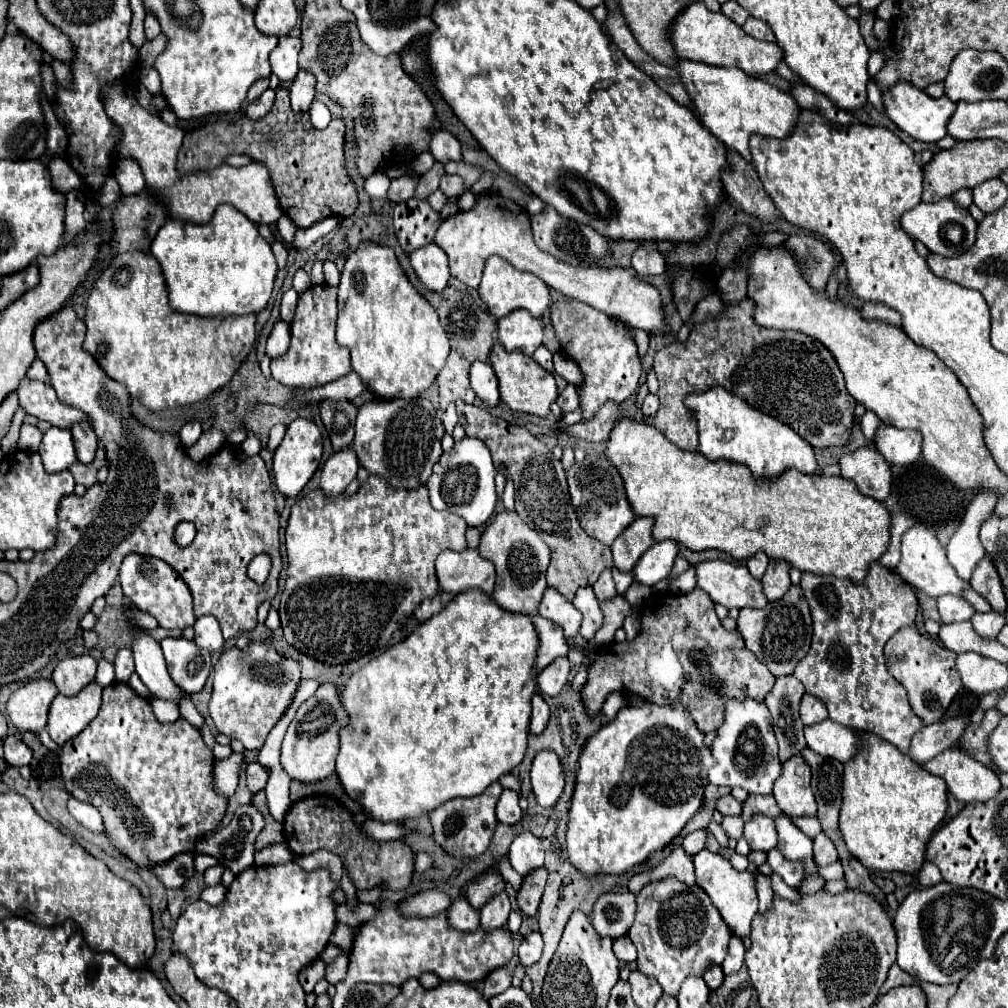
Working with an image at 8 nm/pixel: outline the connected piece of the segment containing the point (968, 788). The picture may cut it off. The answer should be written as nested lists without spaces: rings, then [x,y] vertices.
[[[948,748],[932,760],[920,762],[920,766],[930,774],[944,778],[948,792],[964,804],[986,802],[1000,790],[1000,780],[990,768],[982,766],[956,748]]]

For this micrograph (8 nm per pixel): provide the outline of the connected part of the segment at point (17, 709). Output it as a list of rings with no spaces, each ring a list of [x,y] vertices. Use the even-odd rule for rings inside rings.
[[[28,678],[8,700],[6,714],[20,732],[40,732],[58,688],[50,678]]]

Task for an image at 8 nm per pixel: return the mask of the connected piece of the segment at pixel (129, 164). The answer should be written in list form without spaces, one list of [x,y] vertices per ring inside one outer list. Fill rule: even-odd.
[[[118,160],[114,164],[114,176],[122,188],[122,194],[138,194],[146,186],[142,170],[134,160]]]

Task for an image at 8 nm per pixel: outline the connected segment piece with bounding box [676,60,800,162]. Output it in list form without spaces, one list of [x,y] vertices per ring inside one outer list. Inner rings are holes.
[[[678,60],[676,70],[680,72],[682,82],[686,82],[690,96],[694,98],[696,112],[704,128],[708,128],[728,148],[742,154],[746,162],[752,162],[752,154],[748,146],[752,134],[760,134],[768,138],[786,138],[796,130],[796,118],[800,106],[792,98],[792,94],[778,90],[776,86],[760,78],[752,78],[744,74],[740,68],[718,68],[690,60]]]

